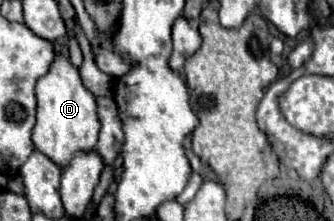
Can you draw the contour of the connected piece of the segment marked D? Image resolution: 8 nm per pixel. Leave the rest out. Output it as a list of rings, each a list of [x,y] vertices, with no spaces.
[[[56,52],[50,70],[36,82],[36,98],[38,114],[34,126],[34,144],[40,152],[50,156],[56,164],[66,166],[76,154],[94,150],[100,130],[96,96],[84,86],[78,68],[62,52]]]

